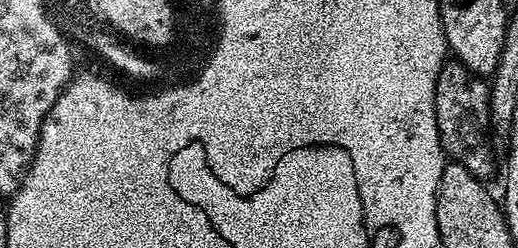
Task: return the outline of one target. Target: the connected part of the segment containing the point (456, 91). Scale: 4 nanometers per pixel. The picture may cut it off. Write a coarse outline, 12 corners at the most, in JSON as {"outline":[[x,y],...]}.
{"outline":[[460,60],[434,94],[447,159],[483,181],[496,168],[487,79]]}

